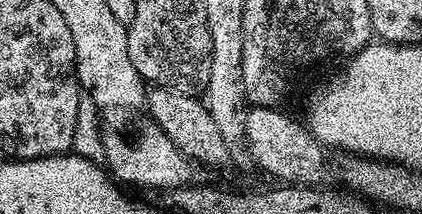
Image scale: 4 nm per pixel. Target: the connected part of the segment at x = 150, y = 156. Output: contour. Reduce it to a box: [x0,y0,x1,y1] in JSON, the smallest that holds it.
[104,121,198,187]

